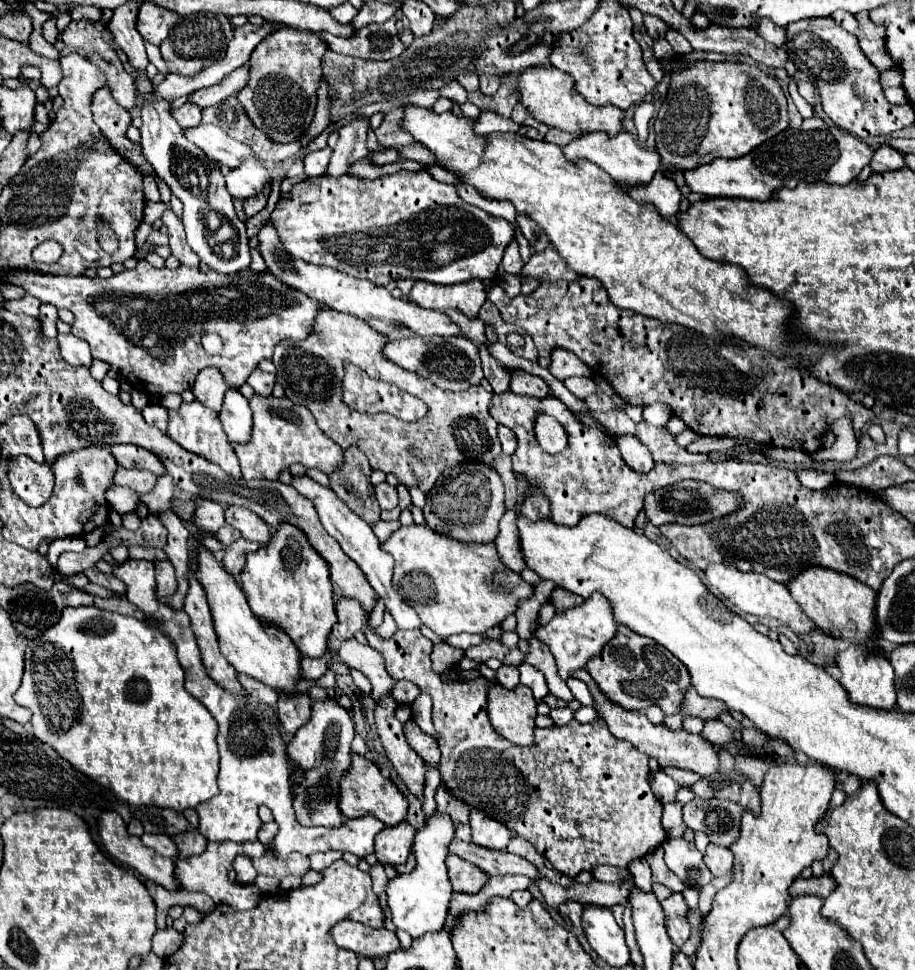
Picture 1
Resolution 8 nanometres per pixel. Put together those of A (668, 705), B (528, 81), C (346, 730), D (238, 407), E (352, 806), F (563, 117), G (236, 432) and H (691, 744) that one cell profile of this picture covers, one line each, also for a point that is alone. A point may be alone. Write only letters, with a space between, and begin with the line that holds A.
A
B F
C
D G
E
H

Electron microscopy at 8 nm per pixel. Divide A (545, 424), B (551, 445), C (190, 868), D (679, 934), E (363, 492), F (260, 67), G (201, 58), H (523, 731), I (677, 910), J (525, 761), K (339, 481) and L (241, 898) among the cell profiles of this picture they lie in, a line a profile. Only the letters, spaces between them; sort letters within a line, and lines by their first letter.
A B
C L
D I
E K
F
G
H
J

